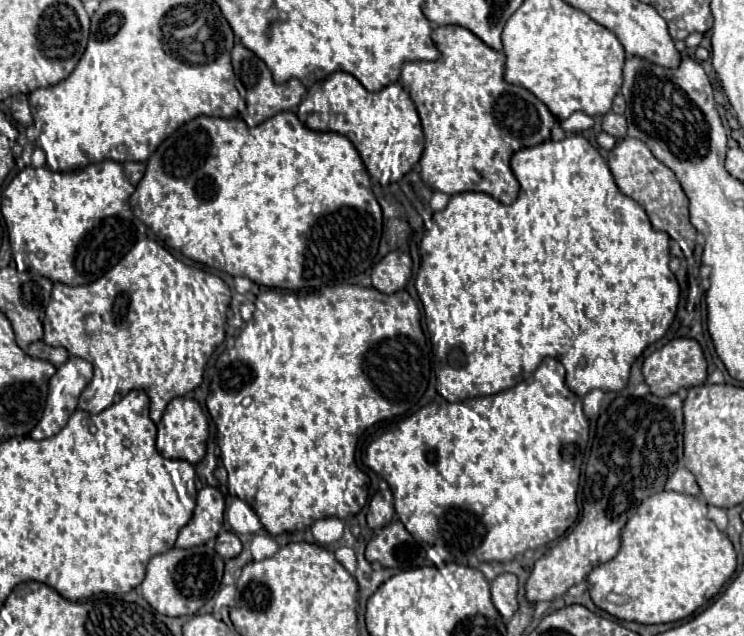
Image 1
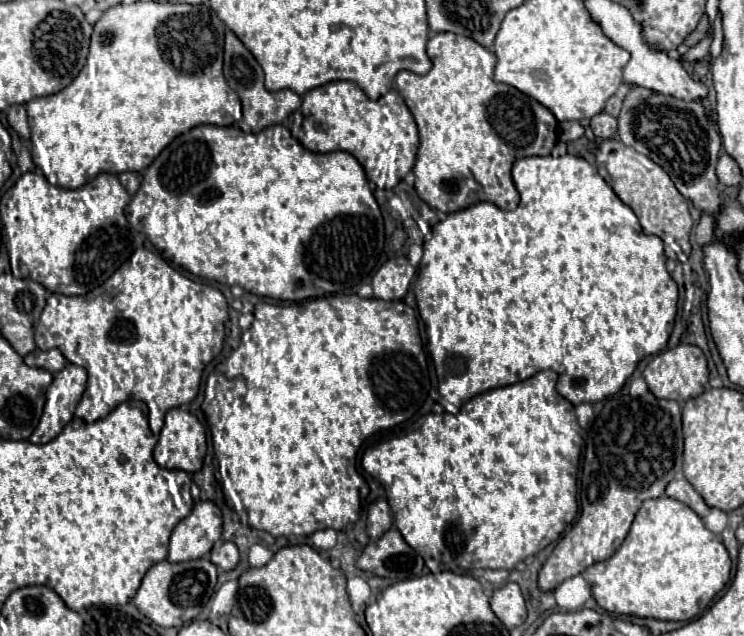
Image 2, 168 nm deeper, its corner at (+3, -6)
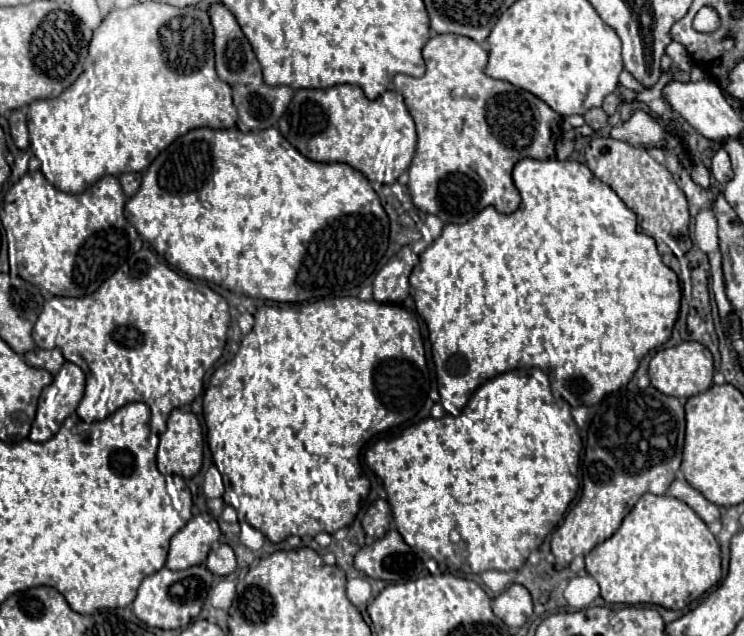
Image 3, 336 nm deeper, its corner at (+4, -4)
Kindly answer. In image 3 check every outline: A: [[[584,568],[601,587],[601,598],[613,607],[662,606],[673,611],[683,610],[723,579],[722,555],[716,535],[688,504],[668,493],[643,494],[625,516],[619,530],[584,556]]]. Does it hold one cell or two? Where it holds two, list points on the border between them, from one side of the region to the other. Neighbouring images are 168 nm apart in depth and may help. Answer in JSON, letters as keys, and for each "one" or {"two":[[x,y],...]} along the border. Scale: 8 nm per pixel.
{"A":"one"}

